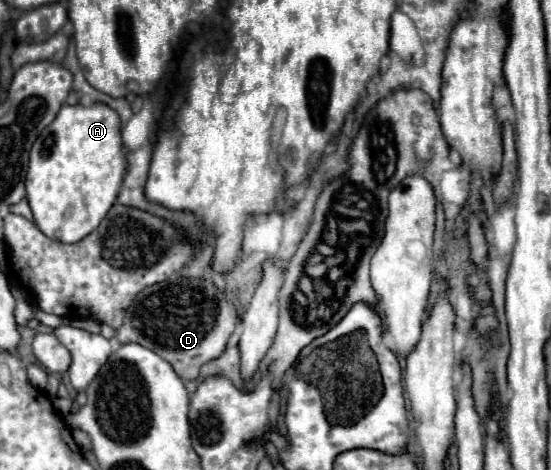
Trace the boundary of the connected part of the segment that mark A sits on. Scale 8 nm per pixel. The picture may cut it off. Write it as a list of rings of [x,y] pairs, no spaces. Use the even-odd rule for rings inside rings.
[[[94,103],[90,107],[62,105],[56,119],[38,135],[30,151],[26,199],[30,203],[34,223],[46,237],[58,243],[76,243],[84,239],[100,225],[108,209],[116,203],[118,187],[122,187],[122,175],[126,175],[126,159],[122,153],[118,113],[102,103]]]

